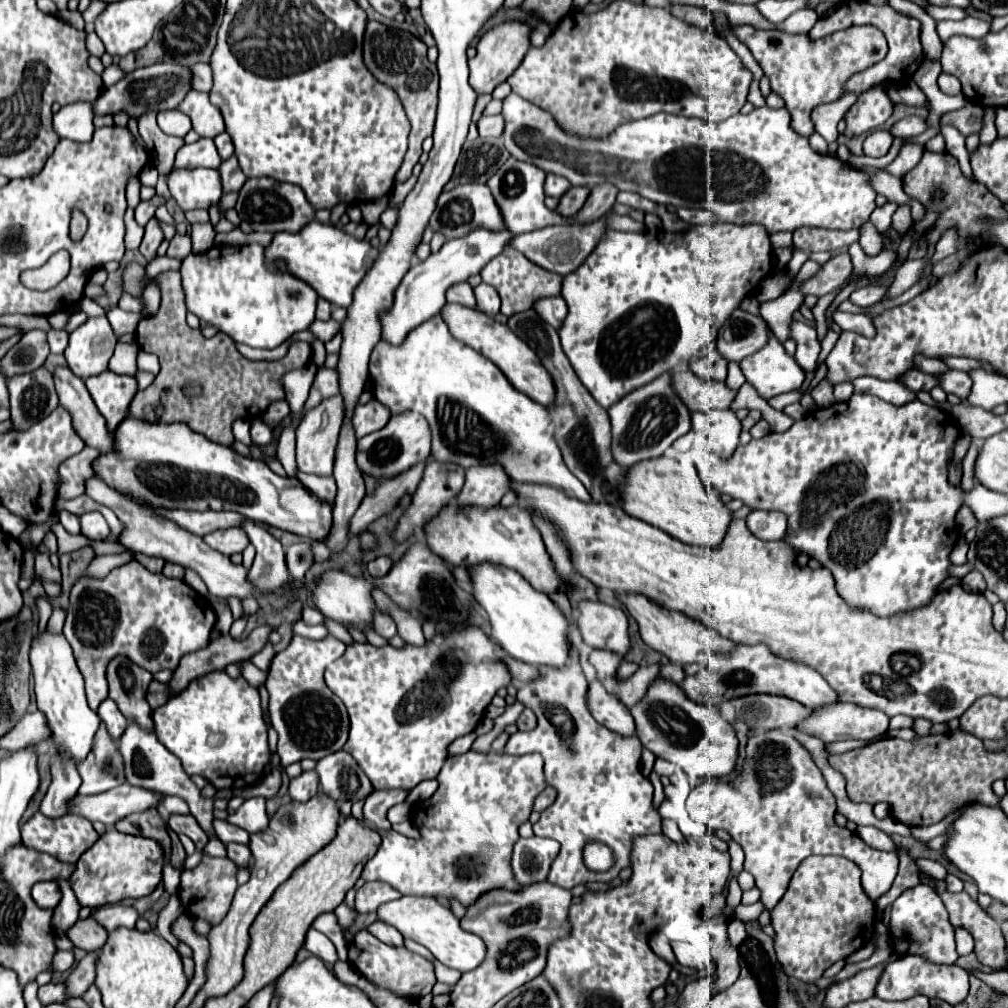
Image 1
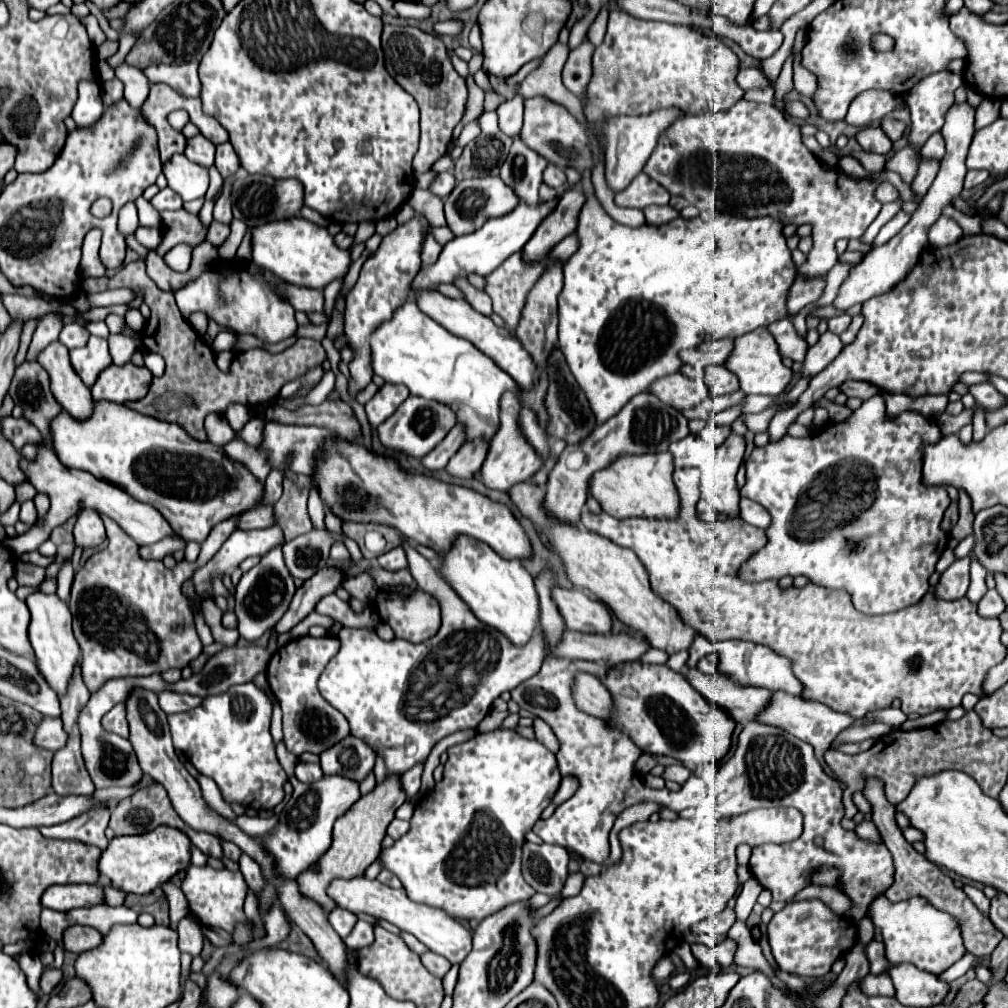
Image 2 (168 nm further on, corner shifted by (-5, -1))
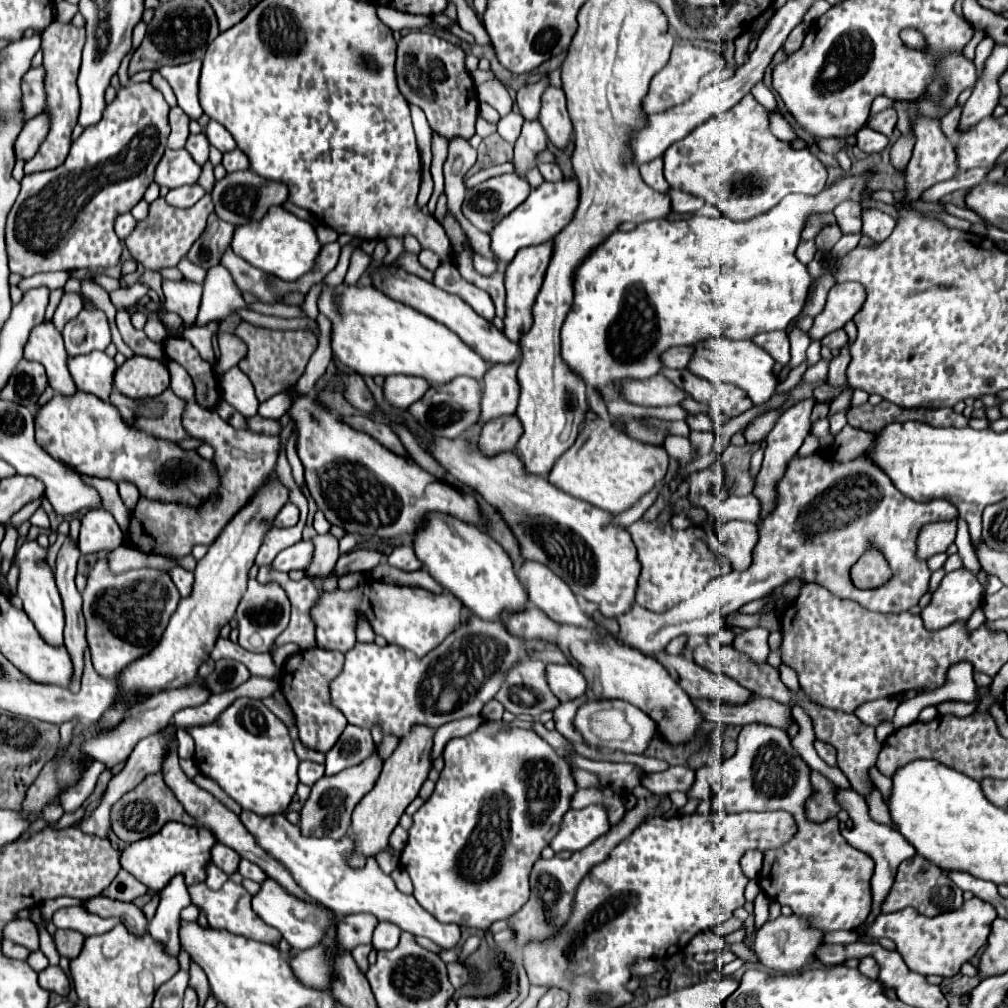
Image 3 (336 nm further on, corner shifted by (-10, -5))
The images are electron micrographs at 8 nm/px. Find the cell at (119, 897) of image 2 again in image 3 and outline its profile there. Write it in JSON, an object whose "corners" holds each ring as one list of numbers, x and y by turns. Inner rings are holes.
{"corners":[[120,869,112,883,101,891,101,895,109,897,109,899,117,899,117,901,133,901,139,895,145,895,149,889,139,883,131,873,127,873,125,869]]}

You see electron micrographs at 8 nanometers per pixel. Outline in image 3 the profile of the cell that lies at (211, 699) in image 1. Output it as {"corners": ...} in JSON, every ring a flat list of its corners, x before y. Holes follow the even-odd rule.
{"corners":[[239,697,213,723,201,725,201,727,191,727,187,731,195,739,195,757,193,757,193,761,199,767,199,771,205,773,207,777,215,779,223,787,223,791,229,797,233,797,243,809,253,811,261,817,285,813,285,809,291,803,291,797,297,791,299,759,293,751,293,741,289,737,287,725,275,713,271,713,263,705,263,701,249,699,249,697]]}

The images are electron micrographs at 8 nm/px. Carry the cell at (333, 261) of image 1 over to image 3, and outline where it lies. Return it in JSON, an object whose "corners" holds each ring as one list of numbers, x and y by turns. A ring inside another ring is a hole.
{"corners":[[271,207,261,221,235,227,231,249,253,267,263,269,265,273,273,273,283,281,295,281,313,269,321,245,311,223,295,217,283,207]]}

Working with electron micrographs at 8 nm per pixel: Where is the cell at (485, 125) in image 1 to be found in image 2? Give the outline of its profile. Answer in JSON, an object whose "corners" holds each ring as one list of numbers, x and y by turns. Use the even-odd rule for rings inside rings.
{"corners":[[512,97,496,109,498,125,500,125,500,131,504,135,516,137,520,133,520,129,522,129,522,105,524,105,522,97]]}

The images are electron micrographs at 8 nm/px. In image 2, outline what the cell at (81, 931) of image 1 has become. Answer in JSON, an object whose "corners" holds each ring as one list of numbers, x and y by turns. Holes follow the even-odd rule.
{"corners":[[72,925,64,931,64,947,72,953,84,953,88,949,96,949,102,945,104,935,88,925]]}

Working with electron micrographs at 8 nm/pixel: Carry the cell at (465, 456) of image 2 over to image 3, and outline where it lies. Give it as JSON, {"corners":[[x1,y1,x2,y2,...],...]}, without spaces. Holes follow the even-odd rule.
{"corners":[[515,415,495,417,483,423,479,447,483,449,483,453,513,451,519,441,519,433,523,433,523,427,519,425,519,417]]}

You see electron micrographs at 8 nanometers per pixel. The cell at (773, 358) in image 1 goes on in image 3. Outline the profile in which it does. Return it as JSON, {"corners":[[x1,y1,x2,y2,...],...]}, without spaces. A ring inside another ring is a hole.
{"corners":[[707,339,695,343,695,351,687,369,697,377,703,377,711,383,731,383,741,387,755,405,767,403,777,387,777,377,773,373,773,359,763,353,753,341,731,341,731,339]]}

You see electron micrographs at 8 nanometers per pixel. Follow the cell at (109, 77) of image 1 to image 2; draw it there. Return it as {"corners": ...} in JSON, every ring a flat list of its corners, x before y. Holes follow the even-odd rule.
{"corners":[[186,61,186,65,150,65,144,69,144,75,150,83,166,83,186,97,198,97,202,87,198,67,197,61]]}

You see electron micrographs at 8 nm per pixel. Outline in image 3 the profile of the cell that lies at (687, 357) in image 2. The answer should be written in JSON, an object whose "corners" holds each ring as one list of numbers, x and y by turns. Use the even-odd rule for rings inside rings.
{"corners":[[671,347,661,355,661,363,671,369,683,369,687,367,691,353,693,353,691,347]]}

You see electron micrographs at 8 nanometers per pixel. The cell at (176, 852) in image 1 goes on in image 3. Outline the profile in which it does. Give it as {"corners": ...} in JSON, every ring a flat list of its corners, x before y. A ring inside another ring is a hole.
{"corners":[[173,877,171,883,161,891,161,901,155,917,149,923,149,935,163,945,165,953,171,957,179,955,179,913,183,907,191,905,187,885,183,877]]}

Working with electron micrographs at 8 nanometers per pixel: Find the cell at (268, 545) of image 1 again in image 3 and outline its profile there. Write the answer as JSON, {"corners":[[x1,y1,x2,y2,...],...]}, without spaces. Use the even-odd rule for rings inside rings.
{"corners":[[249,579,247,591,241,597,241,603,237,607,237,621,239,621,239,645,253,653,269,653,275,639,285,631,289,623,289,599,285,591,277,583,261,585,255,579]]}

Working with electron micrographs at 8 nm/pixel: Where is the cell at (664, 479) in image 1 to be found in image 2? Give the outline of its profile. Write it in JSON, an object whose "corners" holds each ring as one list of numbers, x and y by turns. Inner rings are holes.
{"corners":[[650,453,642,457,618,457,610,469,594,473,590,479,590,495,600,501,602,509,616,519,650,517,650,519,676,519,680,515,678,489,672,481,674,459,666,453]]}

